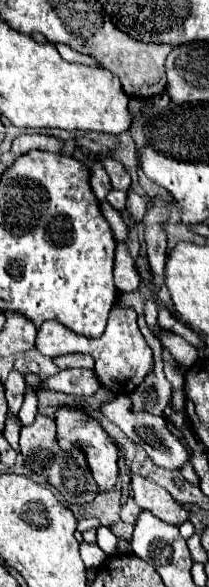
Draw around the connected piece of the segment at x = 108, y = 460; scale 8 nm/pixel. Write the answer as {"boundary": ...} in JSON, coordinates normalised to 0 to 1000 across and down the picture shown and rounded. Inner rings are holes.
{"boundary":[[[282,695],[273,698],[273,746],[292,753],[292,760],[321,767],[349,756],[378,756],[426,784],[426,797],[455,811],[455,821],[474,828],[474,835],[512,838],[550,828],[560,814],[569,814],[569,797],[560,797],[560,780],[569,780],[569,767],[550,760],[550,753],[522,746],[522,739],[483,729],[474,716],[397,705],[388,698],[340,698],[340,695]]]}

